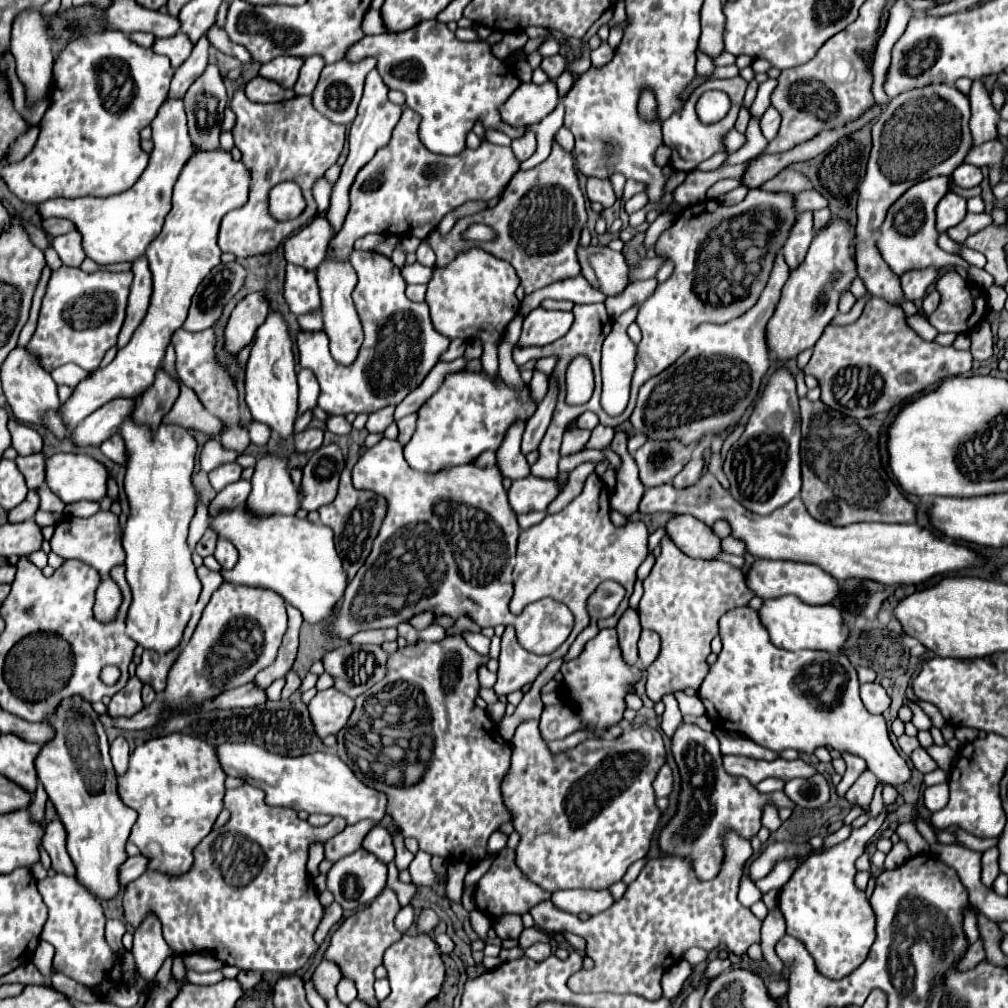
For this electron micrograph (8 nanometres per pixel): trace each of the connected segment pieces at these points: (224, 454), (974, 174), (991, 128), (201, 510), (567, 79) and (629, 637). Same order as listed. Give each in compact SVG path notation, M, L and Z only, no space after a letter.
M208 440L208 442L204 444L204 448L202 448L202 454L200 454L200 468L202 468L204 472L212 472L212 470L216 470L216 468L222 466L222 464L234 462L236 456L238 456L236 452L224 450L218 440Z
M962 162L954 174L952 174L952 180L962 186L962 188L972 188L972 186L978 186L982 182L982 172L978 166L972 166L972 164L966 164Z
M978 78L972 82L970 88L970 106L972 106L972 118L970 118L970 130L974 138L974 146L998 138L998 120L1000 114L996 112L990 94L984 86L984 82Z
M198 502L196 514L194 514L192 522L190 522L190 534L188 534L188 546L190 546L190 550L196 548L198 540L204 536L204 532L206 532L208 526L210 526L210 522L208 522L208 508L202 502Z
M565 70L560 74L560 78L556 78L554 82L556 82L556 86L558 86L558 96L560 96L560 98L564 98L564 96L566 96L566 92L572 88L574 78L572 78L572 74L568 74L568 71Z
M628 608L618 626L616 626L616 632L618 632L618 640L620 640L620 648L622 648L622 654L624 654L624 660L628 664L636 664L638 662L638 650L636 650L636 642L638 642L638 636L640 636L640 618L638 618L638 612Z

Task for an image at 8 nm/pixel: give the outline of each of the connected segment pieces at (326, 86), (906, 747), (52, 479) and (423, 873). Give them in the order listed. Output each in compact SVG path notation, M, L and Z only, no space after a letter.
M364 58L364 60L356 62L356 64L350 64L348 60L340 60L340 62L324 66L324 70L320 74L320 82L314 88L314 92L312 92L312 106L320 114L324 114L330 122L348 126L356 118L356 108L358 108L358 102L362 98L362 88L364 88L366 74L374 66L376 66L374 58Z
M906 734L898 738L898 744L900 744L902 752L904 752L904 754L908 754L908 756L910 756L910 754L912 754L916 748L920 748L918 738L910 738L910 736L906 736Z
M54 454L46 460L46 482L52 492L66 504L78 500L94 500L100 502L108 490L108 468L86 454Z
M422 850L414 856L414 860L412 860L410 868L408 868L414 884L418 884L418 886L432 886L438 880L436 874L432 872L432 868L430 868L430 858L432 856L428 852L422 852Z

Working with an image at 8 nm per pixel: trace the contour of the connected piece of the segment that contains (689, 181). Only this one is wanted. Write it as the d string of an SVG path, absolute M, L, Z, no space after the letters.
M738 164L738 166L724 166L720 170L714 172L698 172L692 170L688 172L686 180L672 192L674 202L680 206L692 206L696 202L704 202L706 200L706 190L718 182L720 178L740 178L744 172L746 164Z

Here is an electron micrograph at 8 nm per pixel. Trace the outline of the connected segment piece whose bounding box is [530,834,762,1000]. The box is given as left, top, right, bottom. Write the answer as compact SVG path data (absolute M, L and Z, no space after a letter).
M724 834L724 868L720 868L720 874L708 882L702 882L696 878L690 858L662 856L662 858L650 860L644 866L640 876L628 886L626 894L620 900L616 900L612 908L588 918L586 922L582 922L574 914L554 908L554 904L550 900L544 900L544 902L532 906L530 914L536 922L536 926L540 930L544 930L546 934L572 932L572 934L582 936L588 942L586 956L590 956L594 960L594 984L568 984L574 992L616 992L616 994L632 992L632 994L644 996L648 1000L656 1000L662 996L662 988L660 988L662 974L670 966L680 962L688 948L698 946L698 948L704 948L706 952L712 952L722 946L728 952L742 958L752 944L762 942L760 940L762 920L756 918L746 906L740 906L740 902L736 900L742 866L750 858L752 858L752 846L746 838L740 838L740 834Z

